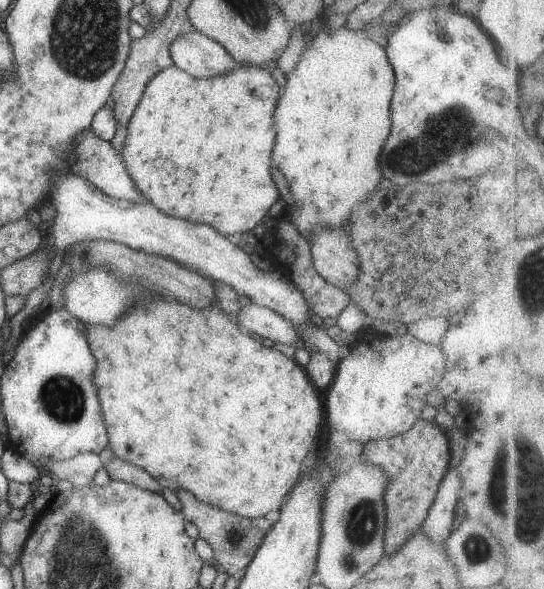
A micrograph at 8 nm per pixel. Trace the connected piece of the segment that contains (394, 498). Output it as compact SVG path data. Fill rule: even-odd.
M420 417L408 432L391 438L377 438L364 445L359 458L381 468L387 478L383 496L386 516L384 554L393 554L399 550L399 546L403 546L415 530L422 528L436 498L439 484L450 468L449 444L447 433L438 424Z

